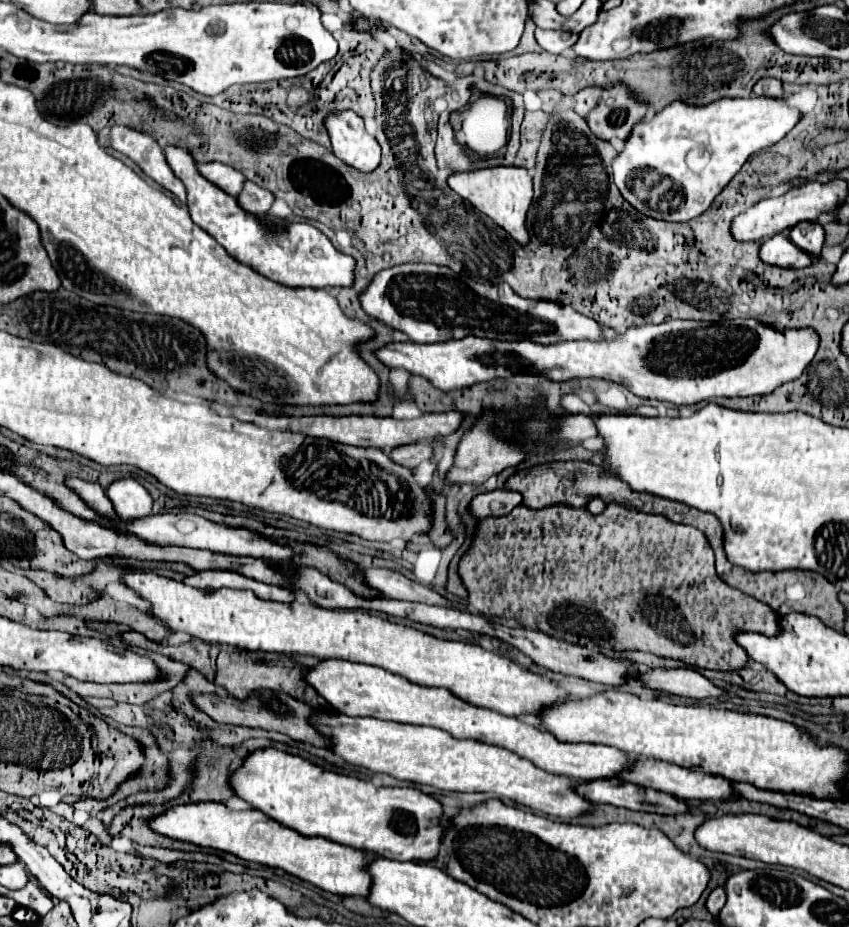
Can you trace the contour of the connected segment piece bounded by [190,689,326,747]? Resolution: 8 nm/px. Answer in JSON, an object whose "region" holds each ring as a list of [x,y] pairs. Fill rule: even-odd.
{"region":[[[256,689],[244,701],[238,701],[234,697],[220,699],[212,693],[194,693],[194,695],[190,695],[190,701],[196,705],[196,709],[204,711],[206,715],[210,715],[218,723],[260,727],[260,729],[266,729],[266,731],[284,733],[284,735],[288,735],[296,741],[302,741],[302,743],[310,743],[310,745],[316,745],[316,747],[326,747],[326,741],[322,741],[322,737],[318,737],[318,731],[312,725],[308,725],[310,707],[306,703],[296,701],[288,693],[278,691],[278,703],[276,703],[276,691],[270,691],[270,689]]]}

